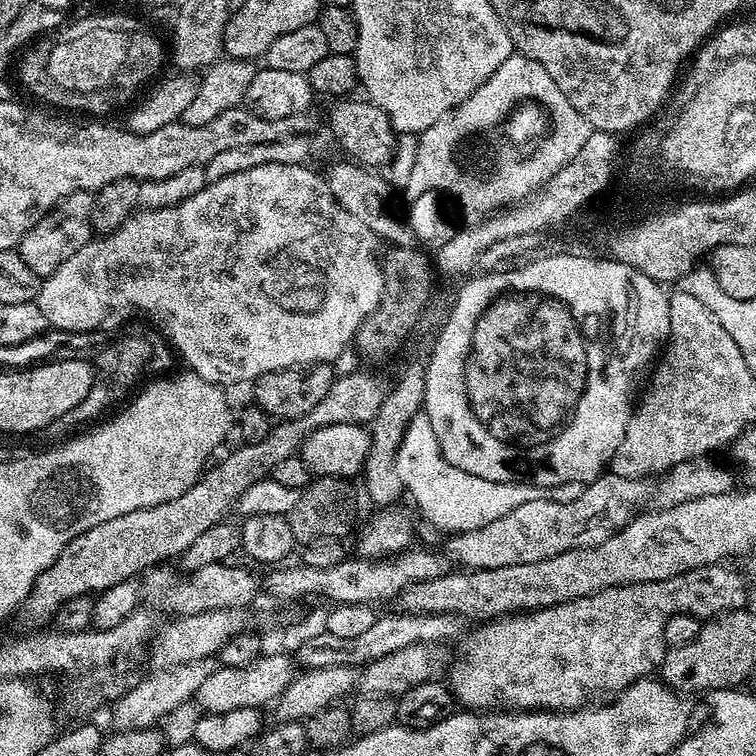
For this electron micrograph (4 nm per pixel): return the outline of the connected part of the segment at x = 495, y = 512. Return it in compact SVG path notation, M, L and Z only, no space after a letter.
M423 414L408 423L402 442L396 449L395 462L398 478L404 483L404 492L412 495L417 510L443 534L482 530L482 526L490 526L490 522L510 514L510 510L526 502L570 502L582 495L586 487L582 482L566 482L553 488L535 488L532 484L490 482L486 478L466 474L466 470L458 470L458 466L450 466L450 462L446 462L438 446L438 434L434 434L430 418Z

